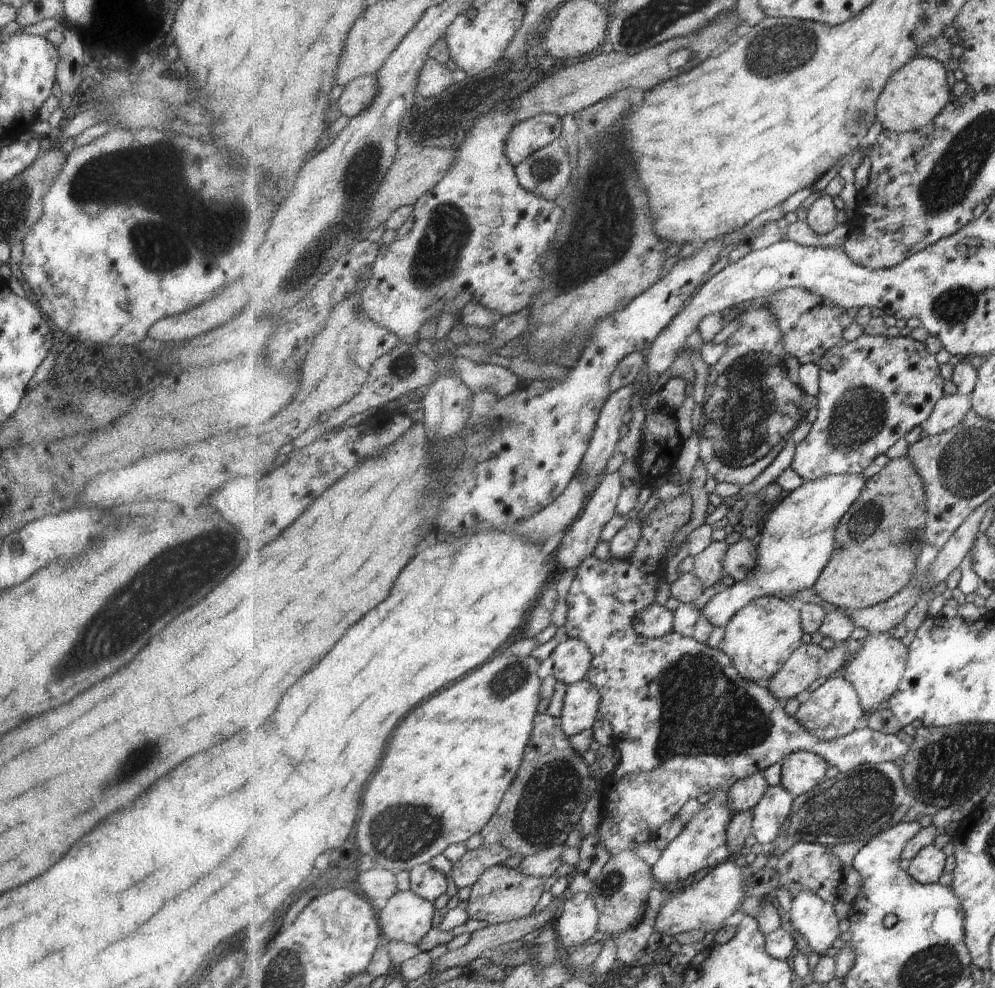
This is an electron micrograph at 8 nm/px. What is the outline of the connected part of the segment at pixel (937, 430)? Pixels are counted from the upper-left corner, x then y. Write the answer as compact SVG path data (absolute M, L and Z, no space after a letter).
M945 395L939 400L929 420L921 426L925 435L939 436L961 424L972 404L968 395Z

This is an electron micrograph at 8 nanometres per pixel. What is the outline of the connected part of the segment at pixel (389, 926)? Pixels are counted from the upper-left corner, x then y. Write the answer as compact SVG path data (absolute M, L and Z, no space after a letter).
M412 889L399 891L389 902L381 904L380 923L386 940L405 941L412 945L433 928L435 906L417 896Z

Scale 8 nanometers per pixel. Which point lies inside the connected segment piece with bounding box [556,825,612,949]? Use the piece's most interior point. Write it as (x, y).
(578, 924)

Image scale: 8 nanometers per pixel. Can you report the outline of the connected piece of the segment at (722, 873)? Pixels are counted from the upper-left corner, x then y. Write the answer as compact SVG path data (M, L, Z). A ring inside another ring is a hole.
M731 862L721 863L711 870L697 877L689 885L674 893L672 897L661 907L656 918L656 932L663 936L677 934L677 932L689 932L689 930L703 930L715 932L726 925L726 920L735 913L739 913L739 904L745 900L747 892L743 888L743 881L749 873L747 868L735 866Z

